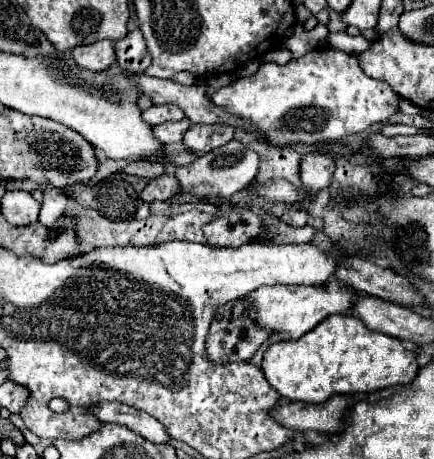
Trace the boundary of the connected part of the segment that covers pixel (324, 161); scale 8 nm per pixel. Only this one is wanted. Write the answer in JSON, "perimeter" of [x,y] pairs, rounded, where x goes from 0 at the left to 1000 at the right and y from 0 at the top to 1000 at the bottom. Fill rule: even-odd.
{"perimeter":[[[712,331],[694,340],[689,353],[689,388],[703,410],[735,418],[763,405],[767,397],[767,370],[772,370],[772,349],[753,336],[730,336]]]}

